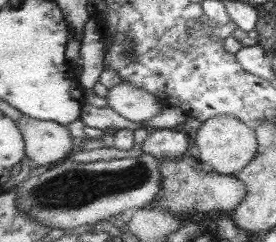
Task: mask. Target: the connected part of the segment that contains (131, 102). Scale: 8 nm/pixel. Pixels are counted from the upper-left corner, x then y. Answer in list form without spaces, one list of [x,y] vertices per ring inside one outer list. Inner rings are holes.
[[[121,82],[108,89],[105,97],[109,107],[129,119],[129,121],[147,121],[161,113],[163,104],[148,91]]]

